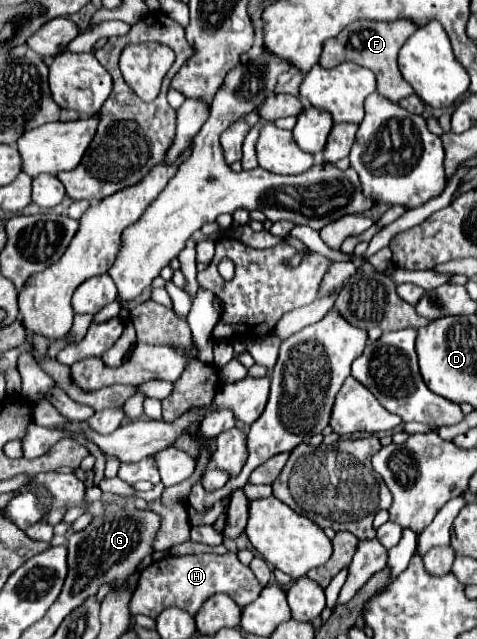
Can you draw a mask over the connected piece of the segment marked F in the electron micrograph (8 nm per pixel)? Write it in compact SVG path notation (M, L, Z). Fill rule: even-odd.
M358 20L346 26L336 38L330 38L322 46L320 64L324 68L334 68L342 62L356 62L360 66L370 68L376 74L378 80L378 92L386 96L392 102L398 102L406 96L410 96L414 90L412 86L402 78L396 58L402 44L416 32L416 26L410 20L398 20L398 22L374 22L374 20Z

